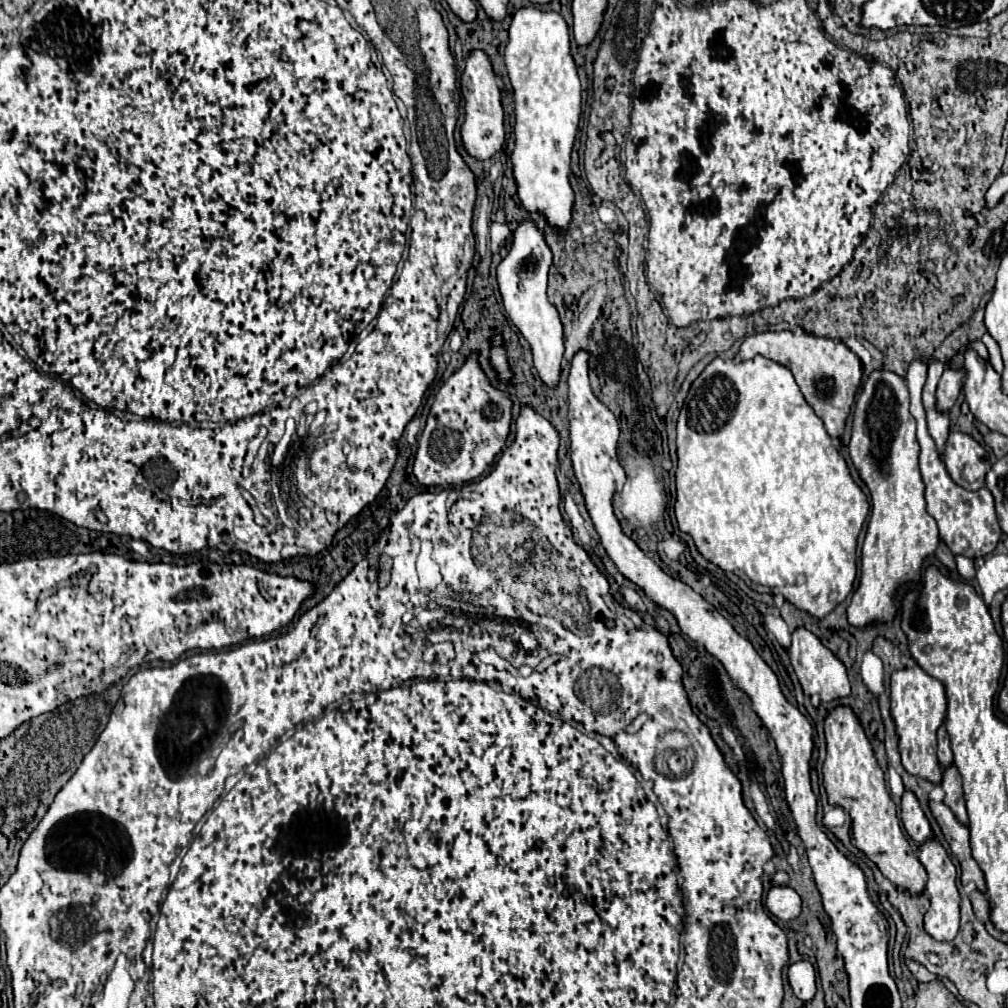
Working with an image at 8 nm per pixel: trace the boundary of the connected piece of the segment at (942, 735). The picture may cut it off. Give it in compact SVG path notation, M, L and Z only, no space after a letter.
M943 725L939 727L937 735L939 735L937 759L939 759L939 765L941 765L943 769L947 769L947 767L953 763L953 753L951 753L951 745L949 745L949 735L947 735L947 731L945 731L945 727L943 727Z

